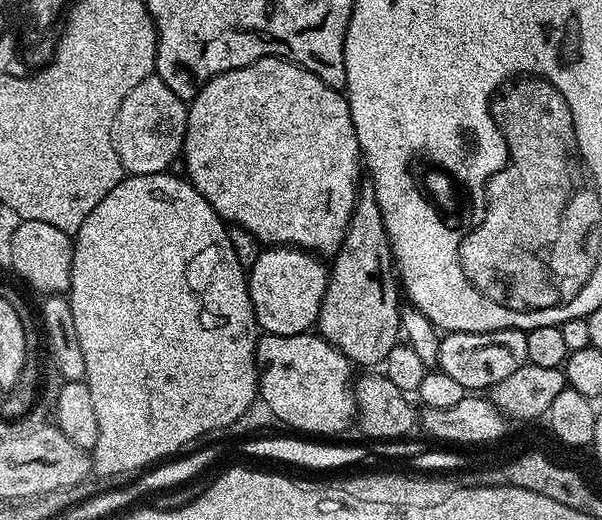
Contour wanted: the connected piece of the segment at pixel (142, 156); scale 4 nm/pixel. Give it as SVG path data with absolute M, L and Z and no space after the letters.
M156 74L142 79L122 101L112 128L115 153L129 176L167 172L183 152L187 104Z

